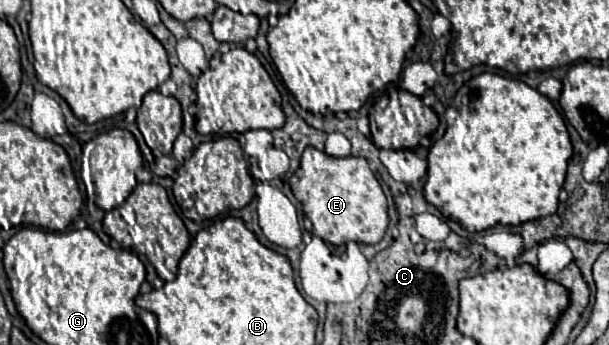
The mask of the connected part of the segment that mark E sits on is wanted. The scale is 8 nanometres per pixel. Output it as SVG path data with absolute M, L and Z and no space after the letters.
M308 146L302 154L300 168L290 176L290 188L292 194L296 196L298 202L302 202L304 214L312 222L312 234L322 238L324 242L330 244L346 244L350 240L358 244L376 244L386 228L388 228L388 206L386 206L386 196L380 188L380 182L372 174L368 160L366 158L356 158L356 156L346 156L346 158L334 158L328 156L312 146Z

